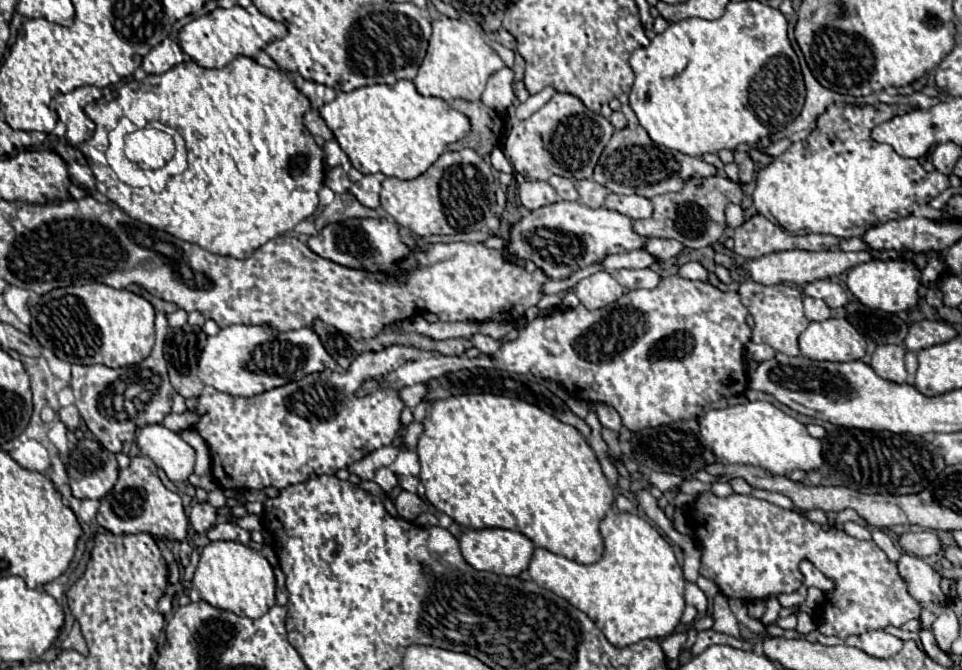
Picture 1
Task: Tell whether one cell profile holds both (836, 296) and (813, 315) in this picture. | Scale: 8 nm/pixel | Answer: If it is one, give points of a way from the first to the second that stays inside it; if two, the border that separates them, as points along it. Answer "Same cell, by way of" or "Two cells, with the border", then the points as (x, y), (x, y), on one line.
Two cells, with the border (803, 296), (822, 299), (822, 301), (824, 301), (824, 303), (826, 303), (826, 305), (828, 305), (828, 307), (830, 307), (830, 309), (833, 312)

